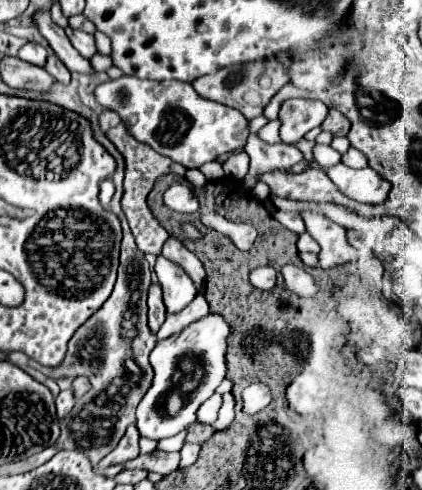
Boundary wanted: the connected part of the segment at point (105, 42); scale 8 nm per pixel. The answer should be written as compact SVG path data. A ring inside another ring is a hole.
M96 31L94 33L94 37L95 37L98 53L102 55L109 55L111 52L110 38L100 31Z

